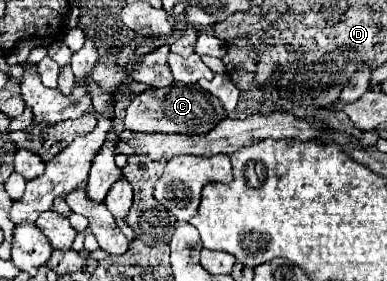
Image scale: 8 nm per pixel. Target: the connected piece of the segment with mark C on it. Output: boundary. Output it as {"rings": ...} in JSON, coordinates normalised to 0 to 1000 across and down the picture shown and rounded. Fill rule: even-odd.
{"rings":[[[442,299],[426,313],[395,313],[390,327],[359,335],[328,384],[318,456],[339,470],[421,470],[421,477],[535,477],[571,434],[581,391],[566,356],[550,349],[509,299]]]}

